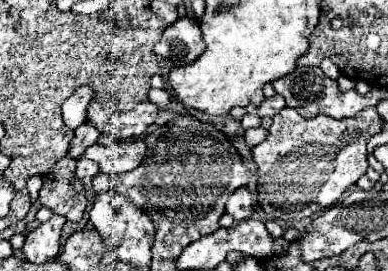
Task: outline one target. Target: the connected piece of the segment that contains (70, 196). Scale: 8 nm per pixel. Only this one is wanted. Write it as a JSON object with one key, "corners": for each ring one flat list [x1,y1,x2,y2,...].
{"corners":[[65,156,57,160,49,176,45,176,45,184,39,192,39,200,43,206,51,208,53,214,61,214,71,222,79,222,87,208,83,182,75,176,75,160]]}

